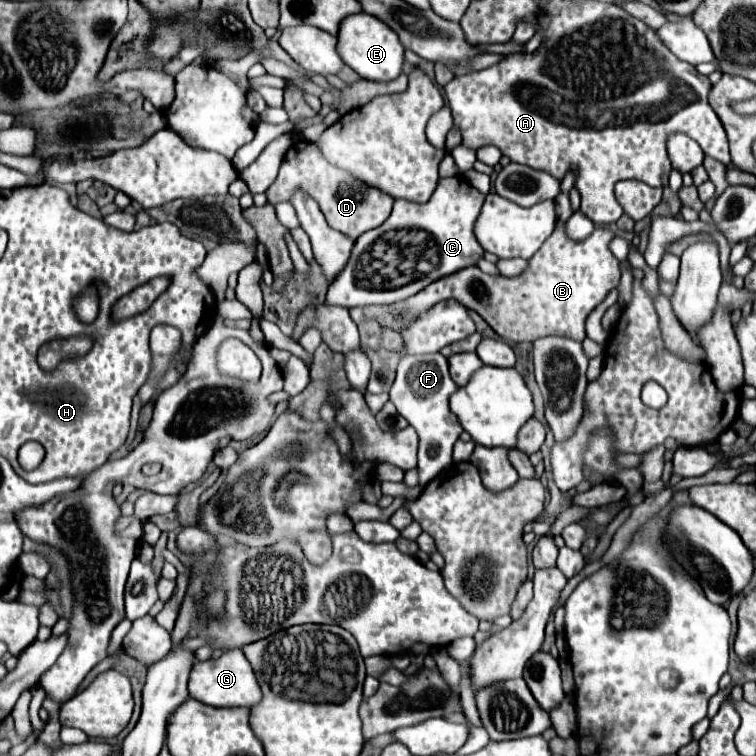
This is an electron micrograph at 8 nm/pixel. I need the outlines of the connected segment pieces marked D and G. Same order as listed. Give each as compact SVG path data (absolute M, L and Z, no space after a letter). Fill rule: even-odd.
M303 139L293 141L293 145L289 147L289 151L281 163L275 183L265 191L265 195L271 205L277 205L283 201L291 201L291 197L297 191L303 191L309 197L313 197L319 203L329 227L349 235L351 239L357 239L361 233L379 227L389 217L389 211L393 207L391 195L359 181L355 175L351 175L345 169L333 167L321 155L321 151L315 143L309 143Z
M229 649L217 659L197 661L189 677L189 697L213 707L253 707L261 701L255 673L241 649Z

